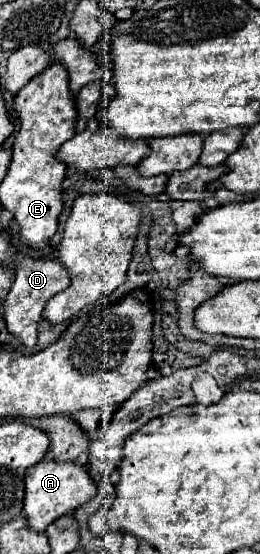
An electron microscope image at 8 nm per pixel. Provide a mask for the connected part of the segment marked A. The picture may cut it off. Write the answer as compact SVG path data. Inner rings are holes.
M43 460L37 466L27 468L25 472L25 498L23 498L21 514L31 530L43 532L59 516L71 514L73 510L89 502L95 496L95 492L97 492L95 482L91 480L91 476L83 466L77 466L73 462Z

